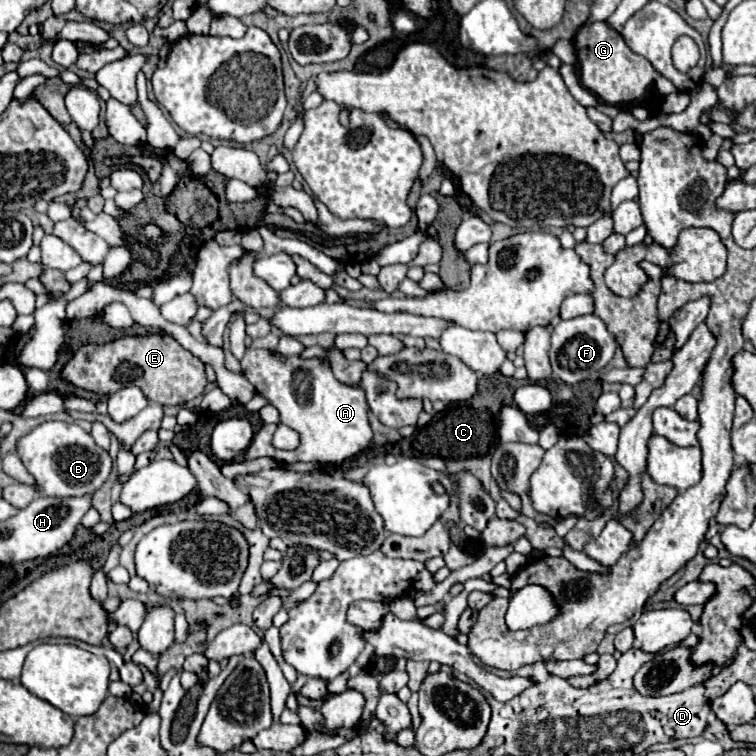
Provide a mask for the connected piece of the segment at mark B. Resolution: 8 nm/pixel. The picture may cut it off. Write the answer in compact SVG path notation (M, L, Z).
M44 422L44 424L36 426L30 434L26 434L18 442L18 452L20 452L20 458L26 466L26 470L36 478L42 496L88 496L88 494L94 494L96 490L100 490L100 486L108 480L108 476L112 472L110 454L106 450L102 450L100 446L96 446L92 436L88 432L84 432L78 424L72 424L72 422Z

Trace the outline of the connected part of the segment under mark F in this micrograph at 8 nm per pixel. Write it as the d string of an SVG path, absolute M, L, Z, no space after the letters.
M578 316L572 320L562 320L552 332L552 348L550 348L550 364L554 378L566 384L580 384L588 380L592 374L598 374L614 356L616 350L614 336L606 330L606 324L594 316Z

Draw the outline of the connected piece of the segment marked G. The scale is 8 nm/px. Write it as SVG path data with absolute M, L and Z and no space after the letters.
M606 22L580 26L574 34L574 48L580 62L584 88L588 88L596 98L600 98L606 104L614 104L614 106L628 104L640 98L648 86L654 86L664 96L676 92L674 84L668 78L664 78L660 72L656 72L646 58L634 54L626 46L624 38L614 28L608 28Z

